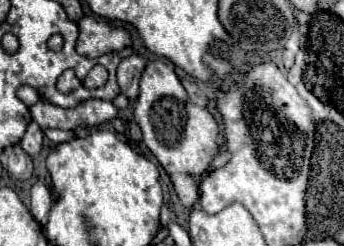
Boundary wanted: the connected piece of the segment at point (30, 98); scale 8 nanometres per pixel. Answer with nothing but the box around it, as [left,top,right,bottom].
[17,88,39,106]

